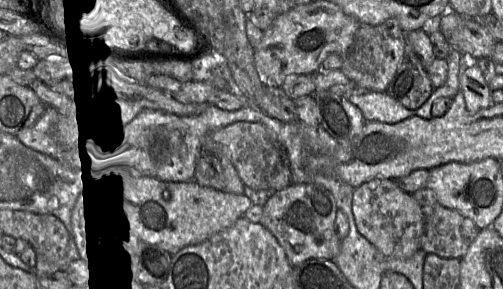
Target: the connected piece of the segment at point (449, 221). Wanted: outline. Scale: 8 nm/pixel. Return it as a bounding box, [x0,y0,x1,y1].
[412,187,480,259]

